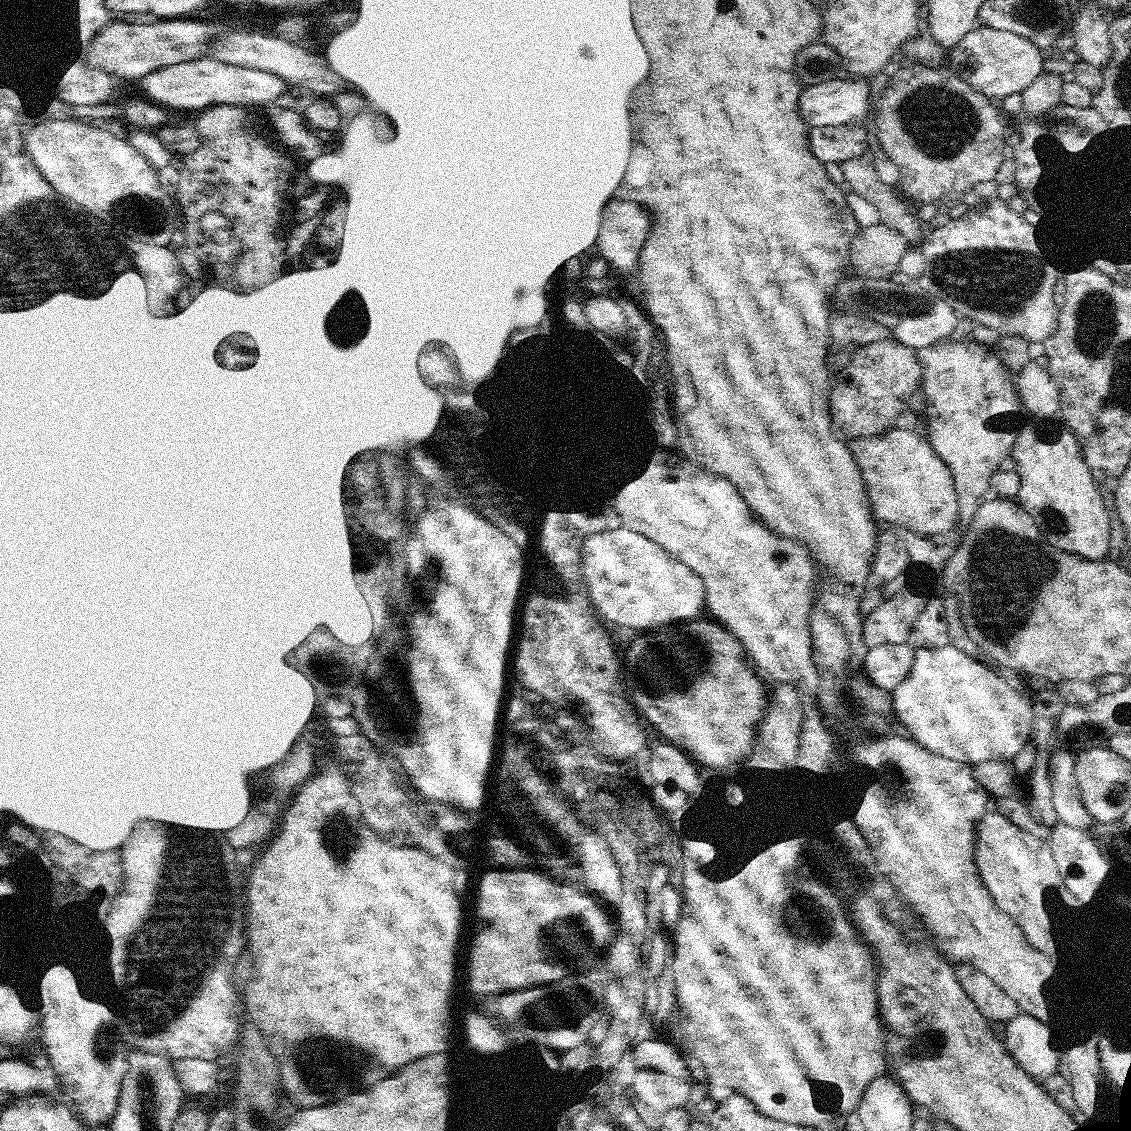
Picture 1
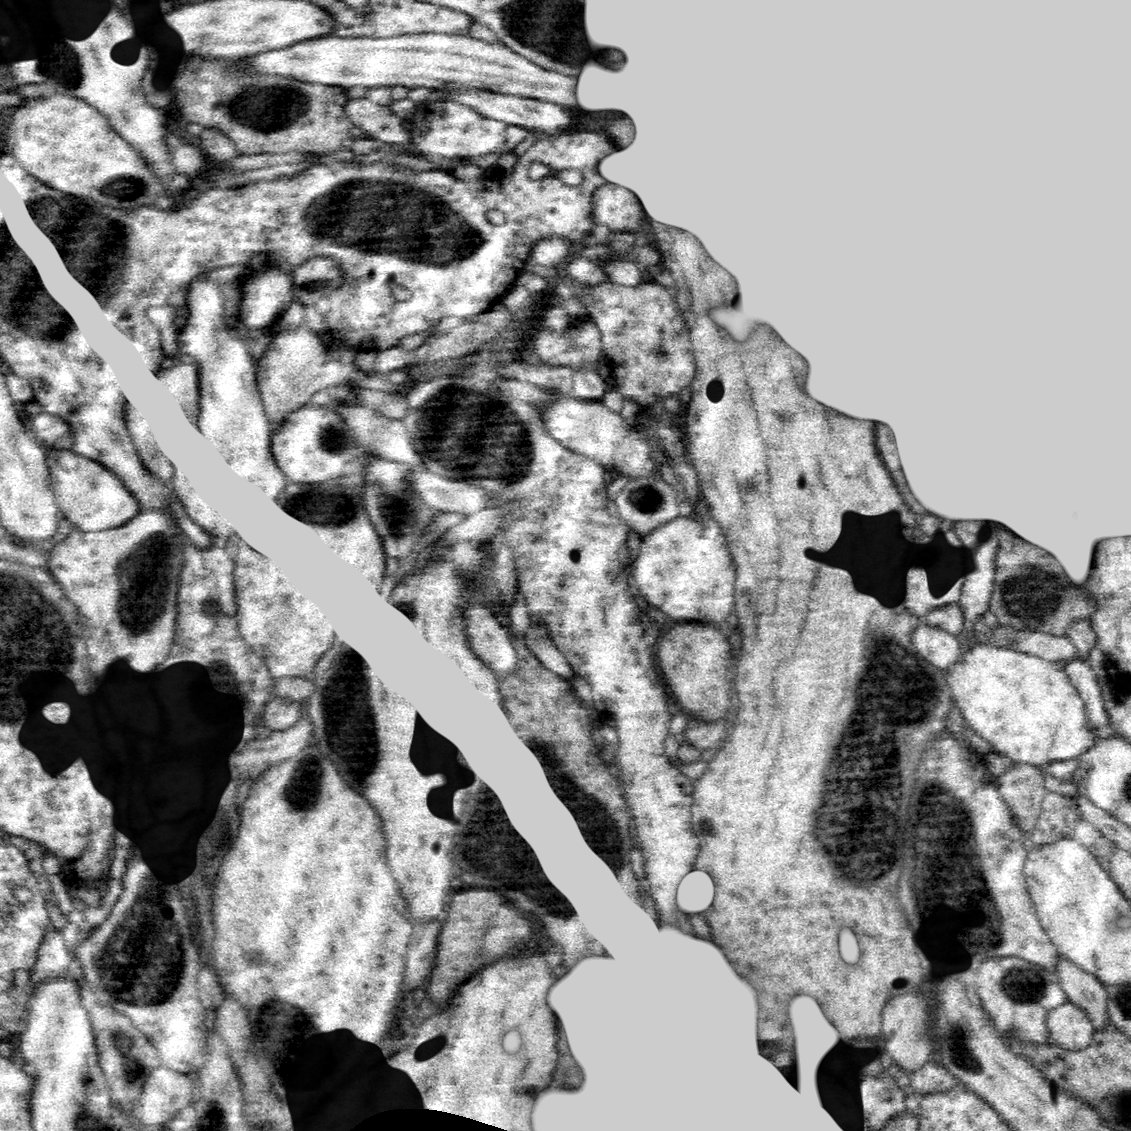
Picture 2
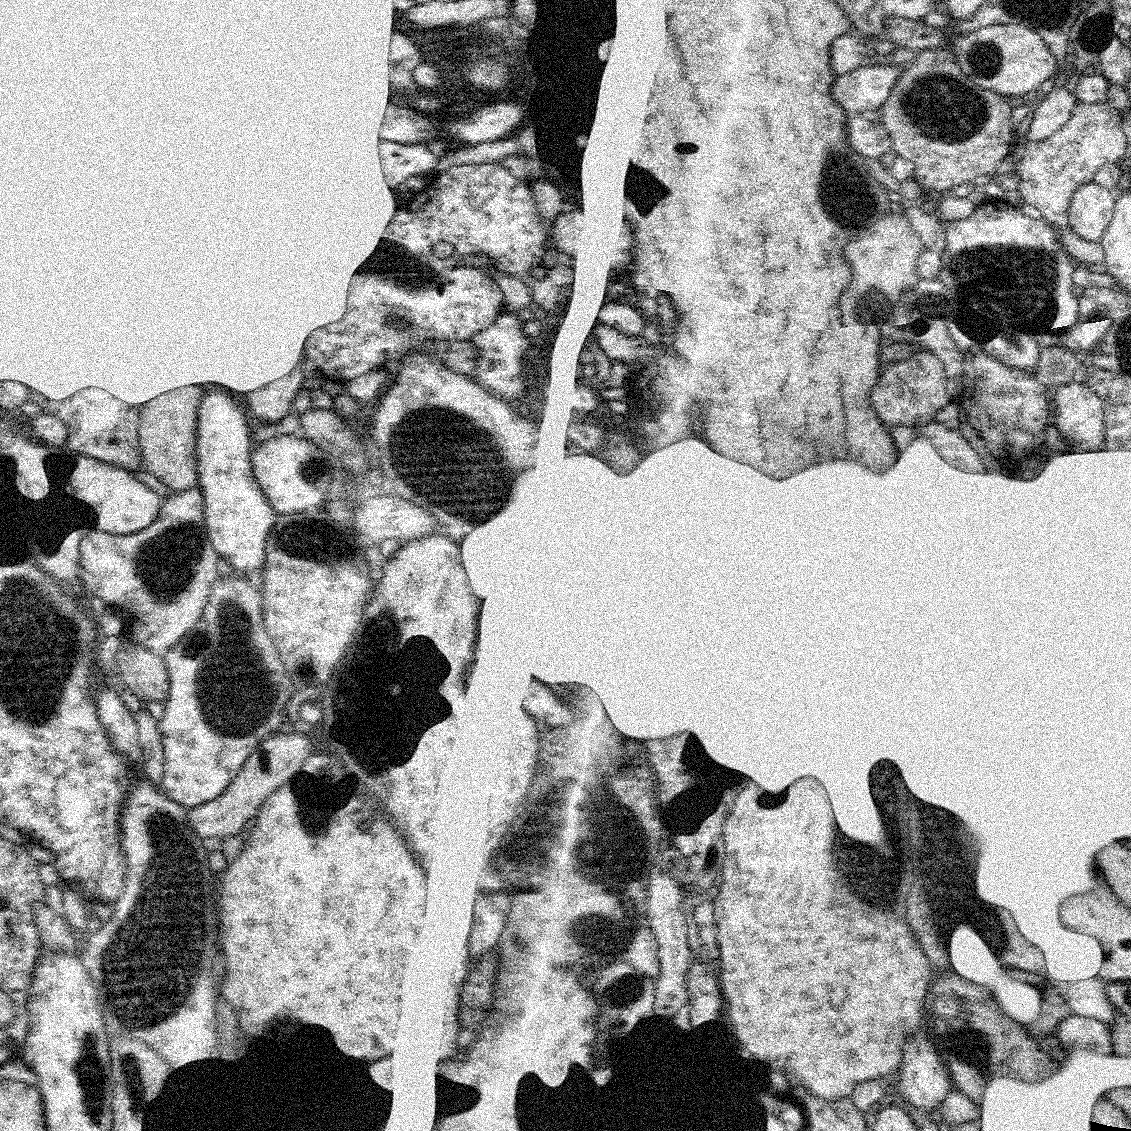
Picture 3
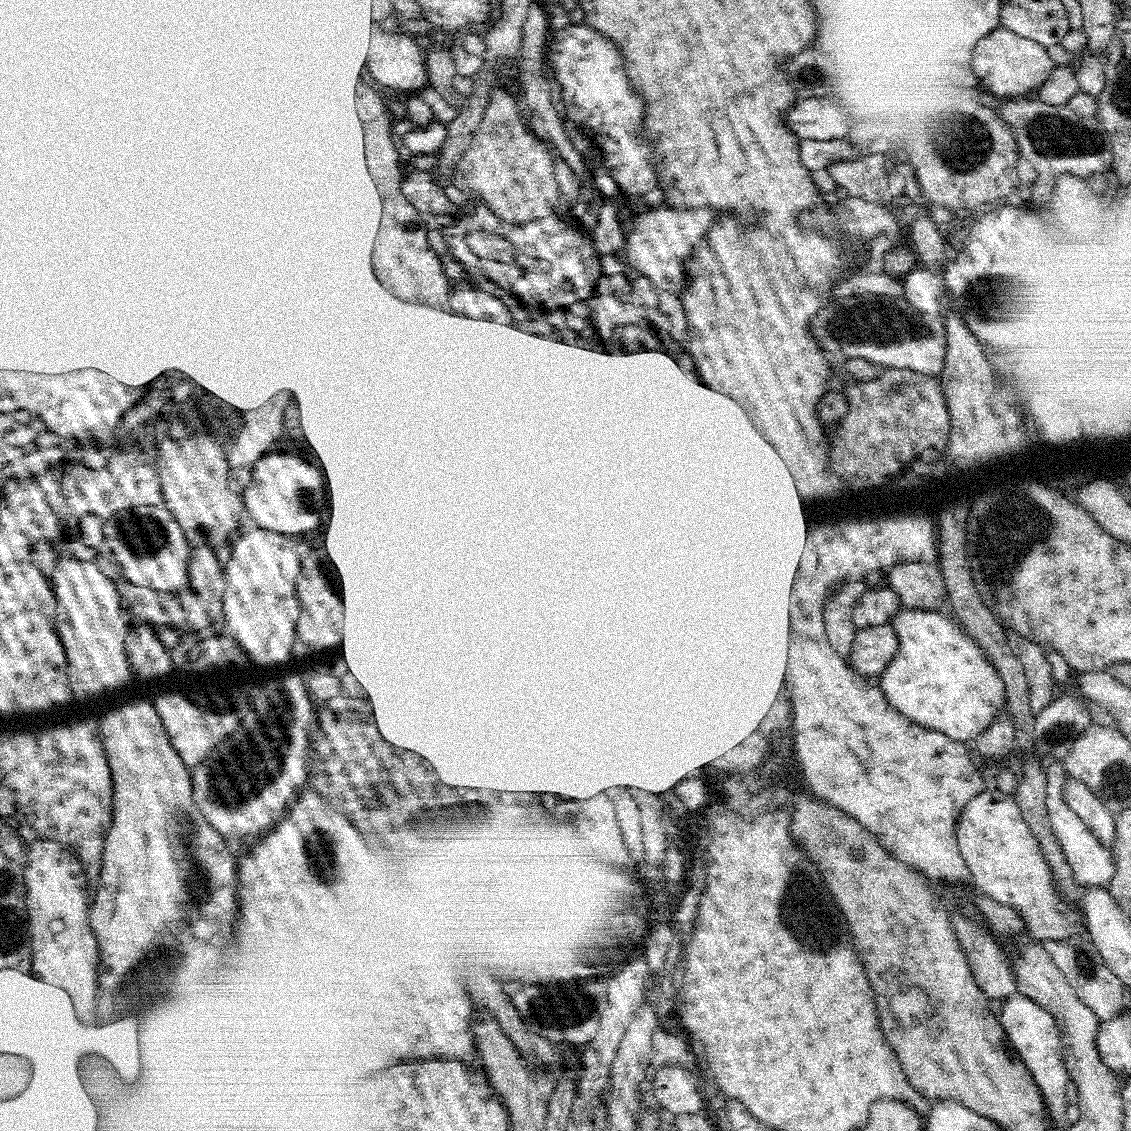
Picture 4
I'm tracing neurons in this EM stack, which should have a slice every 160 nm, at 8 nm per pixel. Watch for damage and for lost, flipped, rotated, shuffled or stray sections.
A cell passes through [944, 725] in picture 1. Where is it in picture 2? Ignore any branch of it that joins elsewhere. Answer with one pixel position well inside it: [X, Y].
[1030, 712]

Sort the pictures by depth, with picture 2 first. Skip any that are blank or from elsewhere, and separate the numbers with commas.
2, 3, 1, 4

